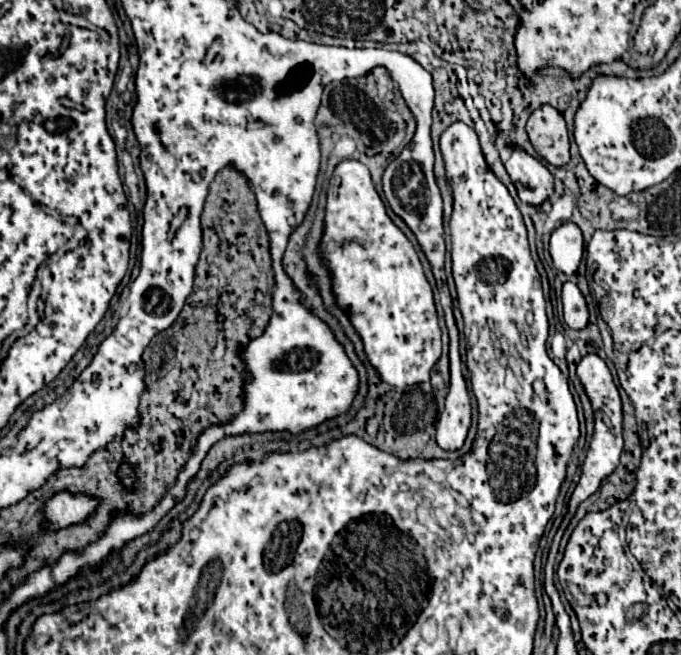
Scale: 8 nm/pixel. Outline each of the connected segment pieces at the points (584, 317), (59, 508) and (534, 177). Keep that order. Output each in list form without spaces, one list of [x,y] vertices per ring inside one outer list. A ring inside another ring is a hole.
[[[566,281],[562,287],[562,303],[564,303],[564,321],[566,323],[588,323],[588,307],[584,295],[578,285]]]
[[[62,491],[62,495],[54,495],[54,499],[46,503],[46,517],[52,529],[68,527],[82,523],[96,509],[96,505],[98,501],[92,497],[66,495],[66,491]]]
[[[510,145],[510,149],[512,149],[512,155],[504,163],[504,167],[512,183],[516,185],[518,197],[524,203],[540,205],[554,191],[554,179],[550,171],[538,159],[534,159],[524,149],[520,149],[518,145]]]

